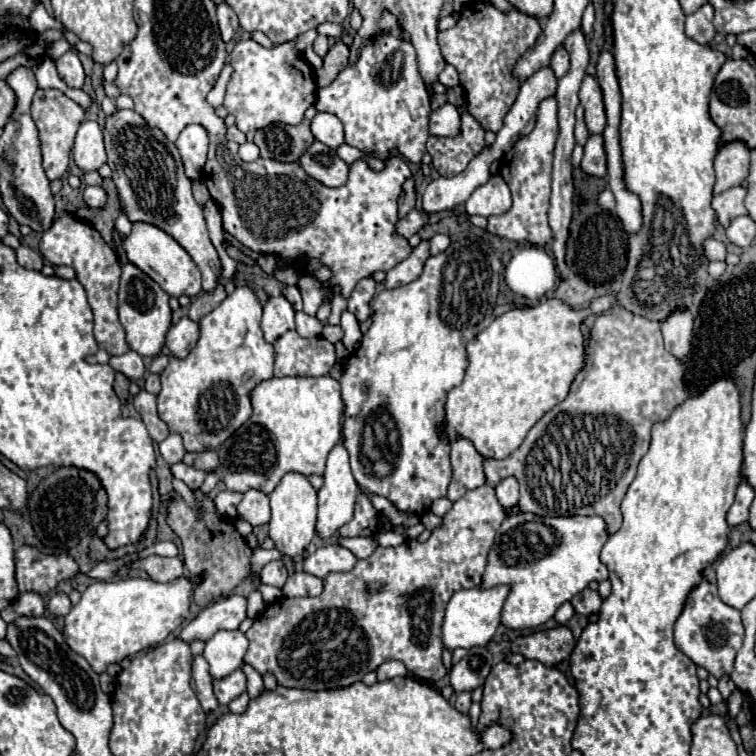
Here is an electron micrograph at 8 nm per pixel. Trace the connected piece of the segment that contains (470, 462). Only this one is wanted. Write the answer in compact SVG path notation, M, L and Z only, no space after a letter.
M458 439L452 443L450 463L452 463L452 481L448 485L450 501L460 499L466 491L482 487L486 483L484 457L474 449L474 445L468 439Z

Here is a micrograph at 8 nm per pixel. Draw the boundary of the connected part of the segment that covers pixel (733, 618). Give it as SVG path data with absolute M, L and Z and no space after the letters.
M704 579L688 593L684 609L674 625L674 643L686 657L690 657L696 665L704 667L714 677L730 675L736 651L742 645L742 637L744 637L744 627L740 621L740 611L726 605L718 597L718 591L712 583Z

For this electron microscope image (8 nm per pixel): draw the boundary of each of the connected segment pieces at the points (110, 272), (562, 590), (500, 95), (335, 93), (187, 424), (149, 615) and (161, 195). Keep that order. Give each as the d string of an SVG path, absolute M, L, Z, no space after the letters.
M62 211L58 219L54 219L52 227L42 235L39 251L54 267L70 265L76 271L76 279L82 283L88 295L88 303L94 313L94 337L100 349L106 349L110 355L122 355L128 351L126 331L118 321L118 281L120 281L120 263L116 253L104 243L100 233L88 223L76 219L70 211Z
M518 513L506 517L496 533L496 541L488 555L482 587L510 585L510 595L502 609L502 623L510 629L538 627L556 609L584 591L590 581L608 579L608 567L600 561L600 549L610 533L600 515L588 517L540 517L532 513Z
M470 1L462 9L456 27L438 33L438 45L446 63L454 65L460 75L468 111L486 131L498 133L504 125L504 117L520 91L520 81L510 75L512 63L536 43L540 31L542 29L534 17L518 11L502 13L486 1Z
M384 13L378 21L380 35L372 45L366 45L358 61L324 89L316 93L316 109L334 113L346 133L346 143L368 151L376 157L386 157L396 151L410 163L420 163L426 153L430 99L422 75L418 71L418 55L412 43L400 39L400 25L394 15Z
M248 285L236 287L234 293L230 293L214 311L210 311L198 321L200 339L196 347L190 351L190 355L186 359L170 357L168 367L162 371L160 375L162 391L158 393L158 415L168 425L170 431L182 435L186 451L216 449L252 415L250 391L260 381L272 377L272 365L274 365L274 349L262 337L260 319L262 319L262 305L256 293Z
M132 577L96 581L82 593L80 603L76 603L64 617L66 643L92 667L96 667L98 673L104 673L104 667L132 657L142 649L164 643L168 635L188 617L192 587L194 583L186 577L172 583Z
M116 109L112 115L106 115L104 145L108 165L114 173L112 179L118 187L122 209L128 213L128 219L152 223L172 235L200 267L202 289L214 291L220 275L220 259L210 243L202 207L194 201L192 179L184 175L184 165L176 145L170 143L160 129L150 127L134 109Z

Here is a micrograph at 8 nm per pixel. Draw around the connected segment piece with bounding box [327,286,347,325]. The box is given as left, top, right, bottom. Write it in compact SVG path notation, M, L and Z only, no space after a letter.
M335 286L333 289L333 299L331 301L332 311L327 323L331 325L339 324L341 314L347 310L347 300L341 295L340 287Z

